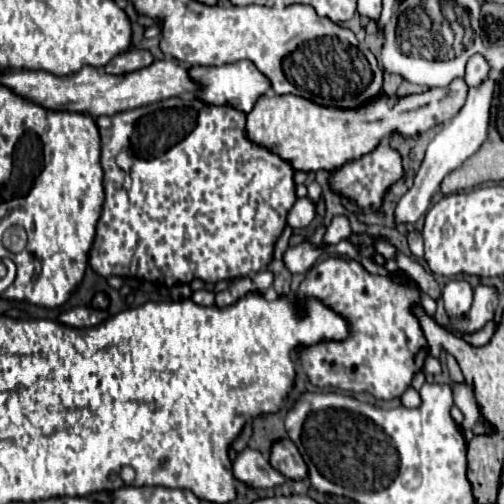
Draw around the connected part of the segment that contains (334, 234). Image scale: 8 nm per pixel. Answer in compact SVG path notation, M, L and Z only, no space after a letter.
M344 215L342 217L334 217L332 223L326 227L326 233L324 233L324 239L322 239L322 247L336 245L338 241L348 239L350 235L352 235L352 231L350 231L350 225L348 225L348 219Z

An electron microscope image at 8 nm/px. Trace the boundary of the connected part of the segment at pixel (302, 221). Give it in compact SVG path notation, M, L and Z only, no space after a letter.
M304 197L304 199L298 199L298 201L292 205L286 221L288 221L290 227L308 227L308 225L312 223L314 215L316 215L314 203Z

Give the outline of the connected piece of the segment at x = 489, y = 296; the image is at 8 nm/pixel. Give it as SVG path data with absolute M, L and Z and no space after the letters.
M478 285L478 287L474 289L472 309L468 311L468 317L466 317L466 323L468 323L466 333L480 331L488 321L492 321L494 311L496 311L496 305L498 305L496 291L494 291L492 287Z

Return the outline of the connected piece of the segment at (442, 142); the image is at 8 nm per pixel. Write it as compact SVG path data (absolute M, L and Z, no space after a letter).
M488 79L482 87L478 89L470 89L468 91L468 99L466 105L460 109L460 113L456 117L452 117L448 123L444 123L444 127L436 133L436 137L430 141L428 149L426 149L426 157L422 161L420 171L416 173L414 185L412 189L398 201L396 211L394 211L394 225L406 225L406 223L414 223L420 215L424 215L430 207L430 201L434 197L434 193L440 189L442 179L458 169L468 157L472 157L482 143L488 137L488 123L490 123L490 101L492 101L492 91L494 91L494 81Z

